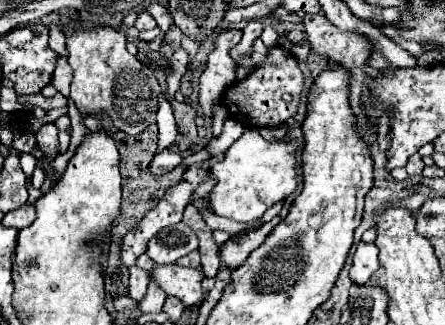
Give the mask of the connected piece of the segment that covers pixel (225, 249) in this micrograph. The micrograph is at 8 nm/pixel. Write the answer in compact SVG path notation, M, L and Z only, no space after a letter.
M274 217L272 221L264 223L260 229L248 231L246 235L234 235L226 243L220 245L220 261L224 267L236 269L246 257L266 239L266 235L280 223L280 217Z

